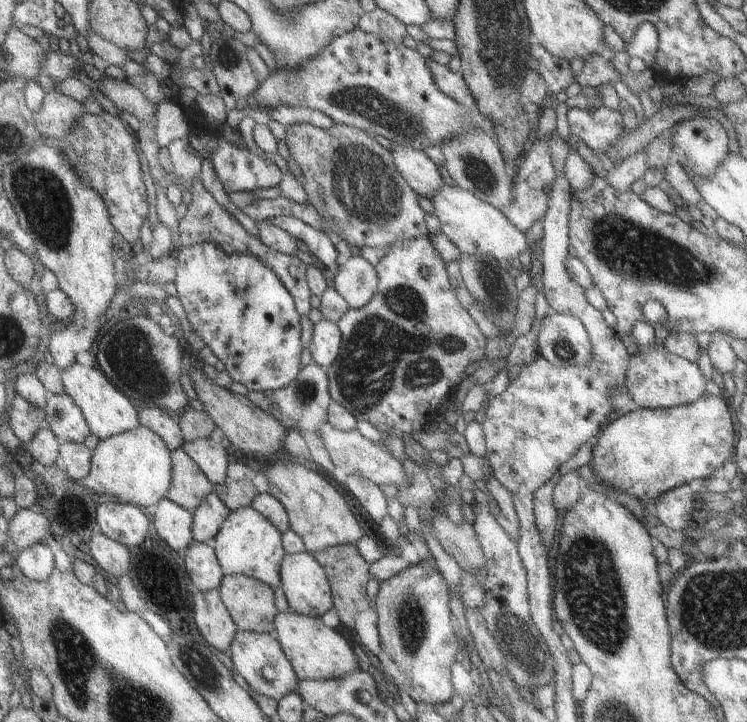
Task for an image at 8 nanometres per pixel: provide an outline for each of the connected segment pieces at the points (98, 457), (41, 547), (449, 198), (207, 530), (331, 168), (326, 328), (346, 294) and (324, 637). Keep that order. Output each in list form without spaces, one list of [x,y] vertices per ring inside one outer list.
[[[139,424],[136,428],[101,440],[93,450],[88,476],[80,478],[76,482],[88,490],[109,494],[115,500],[148,508],[150,505],[157,505],[166,496],[171,485],[171,472],[171,451],[166,448],[158,434]]]
[[[34,543],[19,551],[16,564],[22,574],[33,581],[46,581],[55,569],[55,550],[51,544]]]
[[[444,184],[430,198],[434,205],[432,214],[438,217],[441,232],[444,233],[460,250],[467,255],[485,255],[495,258],[502,268],[508,266],[527,249],[526,236],[518,230],[501,209],[481,201],[474,193],[458,186]]]
[[[212,492],[193,511],[192,536],[194,541],[210,542],[220,530],[222,523],[231,513],[231,510],[222,502],[222,499]]]
[[[294,123],[285,130],[287,133],[284,140],[289,152],[304,175],[303,187],[307,202],[342,231],[344,240],[351,248],[355,250],[362,246],[384,247],[394,241],[410,241],[429,234],[425,223],[427,213],[420,207],[416,192],[395,169],[393,154],[366,131],[340,123],[334,123],[328,128],[310,123]]]
[[[322,319],[312,328],[313,336],[309,350],[312,362],[327,368],[334,362],[342,346],[342,337],[337,323]]]
[[[358,253],[342,259],[334,267],[334,288],[348,303],[350,309],[359,309],[368,304],[377,291],[376,267]]]
[[[289,609],[288,612],[277,614],[274,626],[273,635],[280,643],[299,680],[333,679],[343,677],[359,668],[358,658],[348,640],[337,630],[323,623],[321,617],[303,615]]]

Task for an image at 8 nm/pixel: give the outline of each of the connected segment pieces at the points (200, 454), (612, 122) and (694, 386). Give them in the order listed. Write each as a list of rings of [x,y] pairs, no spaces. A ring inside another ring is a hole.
[[[208,437],[207,439],[185,441],[181,447],[213,485],[226,480],[227,468],[232,458],[222,443],[215,443]]]
[[[603,104],[588,109],[570,107],[567,110],[567,119],[570,132],[584,140],[597,156],[601,156],[625,128],[621,111]]]
[[[653,344],[650,352],[630,355],[625,388],[636,406],[645,409],[670,408],[698,400],[705,393],[708,381],[698,363],[668,352],[663,345]]]

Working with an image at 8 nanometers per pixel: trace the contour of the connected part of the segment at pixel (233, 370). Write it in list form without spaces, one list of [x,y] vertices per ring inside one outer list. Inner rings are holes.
[[[203,242],[191,247],[180,247],[174,252],[174,258],[178,261],[176,276],[173,282],[176,283],[177,297],[180,299],[187,316],[188,324],[192,330],[202,337],[202,340],[212,349],[212,352],[225,364],[225,370],[237,383],[242,383],[249,391],[270,392],[292,382],[298,371],[302,368],[300,354],[303,350],[300,342],[300,315],[295,307],[295,302],[280,279],[266,266],[259,258],[254,255],[241,252],[227,253],[216,243]]]

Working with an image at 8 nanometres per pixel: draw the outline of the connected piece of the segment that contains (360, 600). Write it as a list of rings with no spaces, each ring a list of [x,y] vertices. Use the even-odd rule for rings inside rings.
[[[354,543],[331,546],[310,553],[323,567],[327,574],[334,599],[334,607],[338,611],[339,619],[353,628],[356,616],[370,608],[366,594],[366,584],[371,579],[369,564],[360,556]]]

